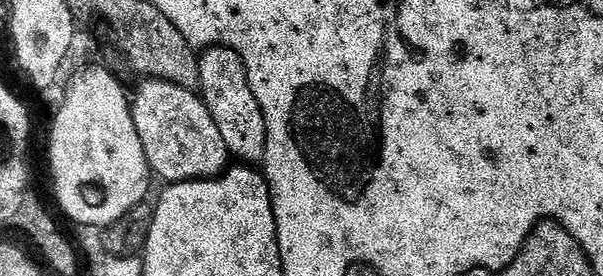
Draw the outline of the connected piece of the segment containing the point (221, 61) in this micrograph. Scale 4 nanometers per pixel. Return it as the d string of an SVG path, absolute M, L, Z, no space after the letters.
M209 46L202 51L199 54L198 91L209 108L209 116L213 116L213 124L217 124L225 140L228 155L243 164L262 163L267 151L267 125L261 104L257 104L257 96L253 96L241 56L224 46Z

